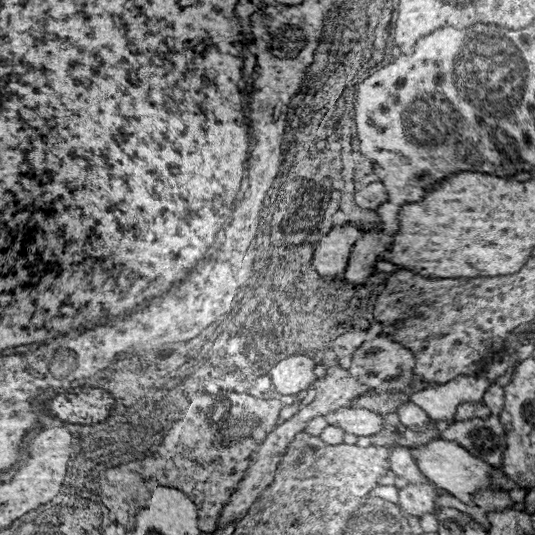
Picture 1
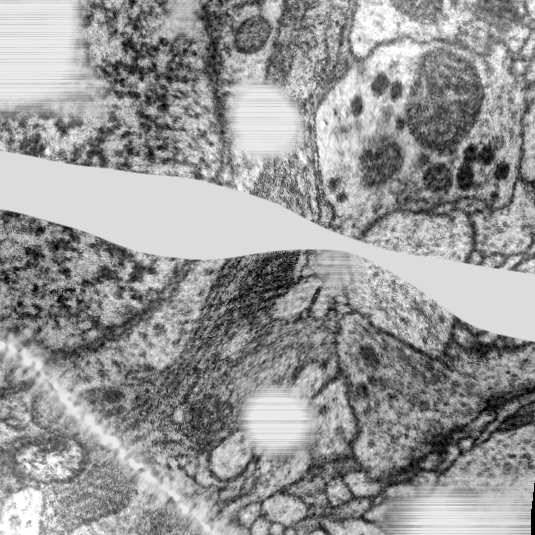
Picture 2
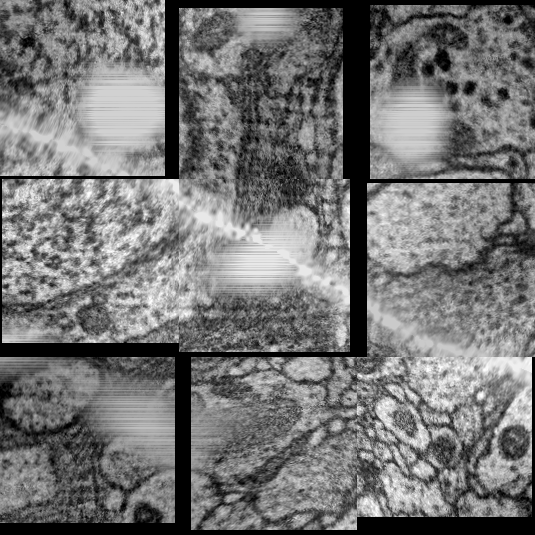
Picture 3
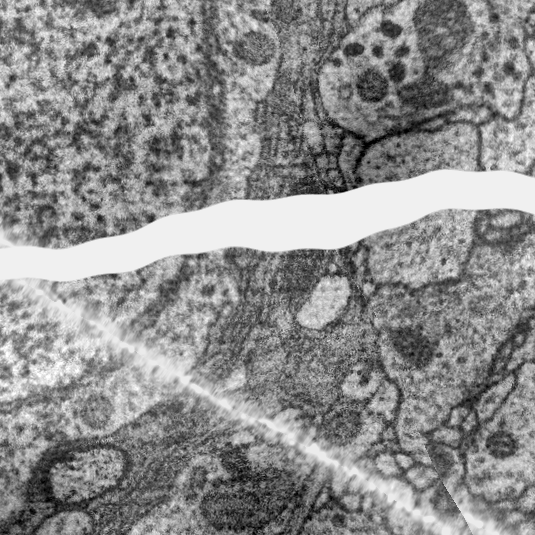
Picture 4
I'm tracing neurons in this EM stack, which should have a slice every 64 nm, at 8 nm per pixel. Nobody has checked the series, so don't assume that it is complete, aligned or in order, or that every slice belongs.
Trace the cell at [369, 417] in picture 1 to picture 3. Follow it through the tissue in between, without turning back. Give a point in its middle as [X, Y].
[209, 411]

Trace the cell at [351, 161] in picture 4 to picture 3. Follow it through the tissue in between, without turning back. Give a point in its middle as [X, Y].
[376, 171]

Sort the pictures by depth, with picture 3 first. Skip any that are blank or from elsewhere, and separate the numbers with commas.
3, 4, 2, 1

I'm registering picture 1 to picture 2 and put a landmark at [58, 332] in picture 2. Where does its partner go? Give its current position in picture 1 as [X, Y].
[98, 290]

